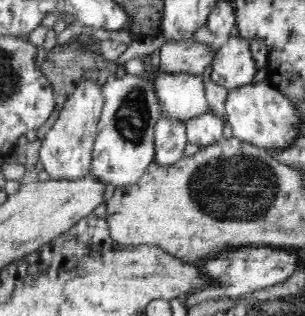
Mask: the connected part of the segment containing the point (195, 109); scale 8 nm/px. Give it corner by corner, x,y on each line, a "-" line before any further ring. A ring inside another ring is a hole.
162,75
152,80
158,95
160,112
172,120
190,120
210,111
201,76

